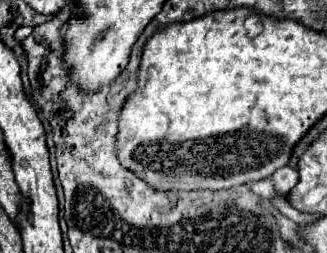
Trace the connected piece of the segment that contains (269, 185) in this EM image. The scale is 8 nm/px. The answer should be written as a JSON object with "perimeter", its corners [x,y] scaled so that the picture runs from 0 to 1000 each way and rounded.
{"perimeter":[[[810,704],[810,711],[792,711],[792,719],[774,719],[761,743],[768,743],[774,767],[786,767],[786,775],[798,775],[798,783],[829,783],[835,767],[853,775],[853,767],[835,751],[835,719],[829,719],[829,704]]]}

